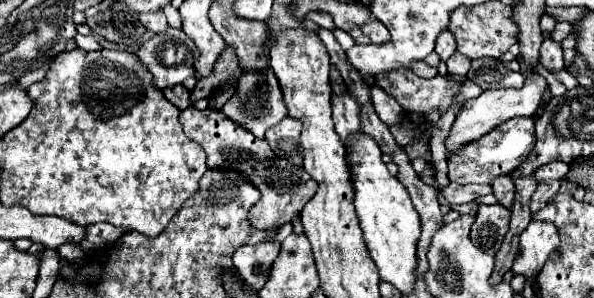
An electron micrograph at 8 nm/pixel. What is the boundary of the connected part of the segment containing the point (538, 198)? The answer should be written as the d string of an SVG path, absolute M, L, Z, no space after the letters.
M553 181L553 183L541 183L541 185L537 187L537 191L533 193L533 197L531 197L531 211L537 213L539 209L543 209L543 207L551 201L551 197L559 191L559 187L561 187L559 181Z

